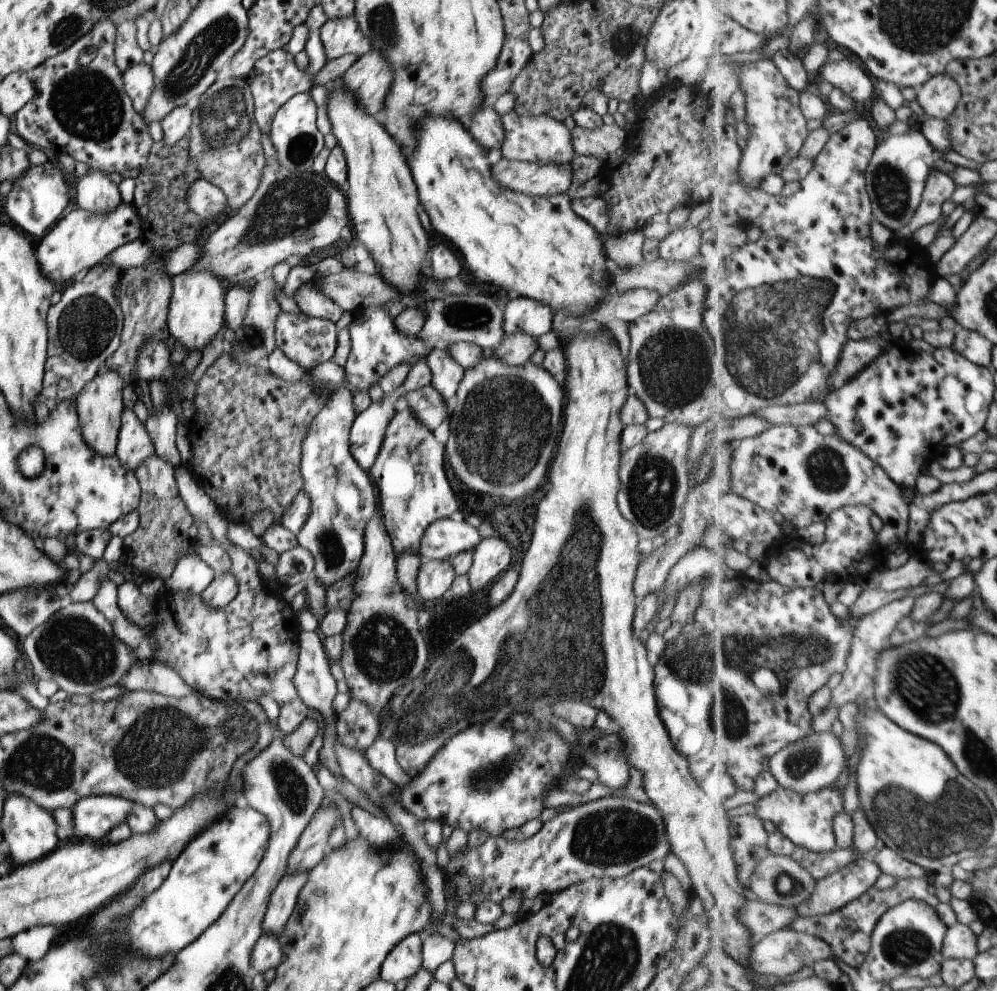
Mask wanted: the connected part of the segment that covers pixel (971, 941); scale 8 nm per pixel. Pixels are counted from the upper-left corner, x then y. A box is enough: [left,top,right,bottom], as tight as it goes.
[943,923,979,960]

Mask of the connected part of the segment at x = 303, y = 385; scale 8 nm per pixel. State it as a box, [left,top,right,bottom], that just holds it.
[188,347,331,524]

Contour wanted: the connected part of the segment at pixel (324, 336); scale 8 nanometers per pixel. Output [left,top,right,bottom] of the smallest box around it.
[275,312,337,369]

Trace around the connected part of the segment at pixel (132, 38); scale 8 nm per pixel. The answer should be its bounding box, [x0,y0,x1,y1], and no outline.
[114,21,144,73]

